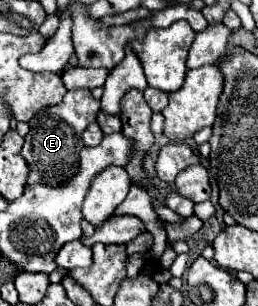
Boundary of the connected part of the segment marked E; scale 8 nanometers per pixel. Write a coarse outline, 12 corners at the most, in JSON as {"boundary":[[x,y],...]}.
{"boundary":[[91,90],[31,118],[21,150],[27,184],[63,184],[79,170],[95,122]]}

